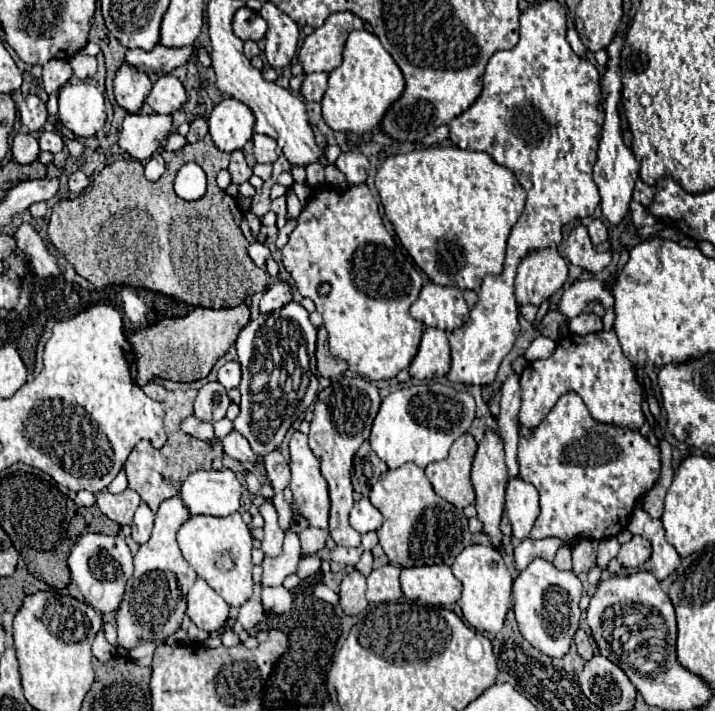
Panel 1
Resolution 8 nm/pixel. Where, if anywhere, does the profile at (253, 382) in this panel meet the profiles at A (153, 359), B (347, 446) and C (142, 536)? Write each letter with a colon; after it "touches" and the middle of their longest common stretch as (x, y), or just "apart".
A: touches (242, 328)
B: touches (316, 398)
C: apart

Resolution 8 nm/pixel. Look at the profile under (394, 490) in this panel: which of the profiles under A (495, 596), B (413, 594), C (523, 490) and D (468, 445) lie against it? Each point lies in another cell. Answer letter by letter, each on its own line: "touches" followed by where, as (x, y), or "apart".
A: touches (460, 552)
B: touches (426, 565)
C: apart
D: touches (437, 494)

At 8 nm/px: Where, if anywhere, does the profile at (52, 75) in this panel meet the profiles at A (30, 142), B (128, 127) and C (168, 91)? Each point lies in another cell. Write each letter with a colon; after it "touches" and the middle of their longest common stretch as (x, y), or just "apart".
A: apart
B: apart
C: apart

